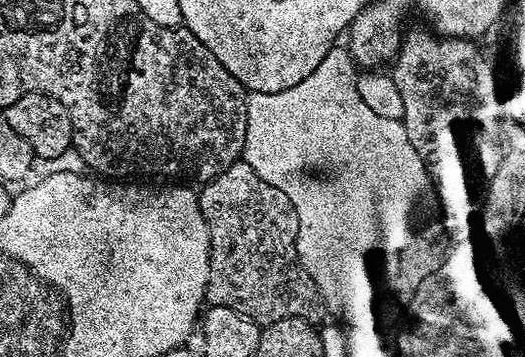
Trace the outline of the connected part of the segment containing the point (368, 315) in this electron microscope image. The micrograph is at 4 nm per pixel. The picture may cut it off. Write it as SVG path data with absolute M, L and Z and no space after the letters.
M335 44L324 56L324 60L320 60L316 72L312 72L312 76L304 76L304 80L300 80L300 84L275 94L251 93L246 104L246 143L242 149L242 158L253 168L256 176L260 176L268 184L280 188L280 192L284 192L284 196L288 196L298 217L298 259L302 261L305 270L310 273L311 280L318 286L325 309L329 313L331 310L332 313L339 314L343 318L341 321L351 331L374 330L381 318L389 316L390 309L397 302L409 303L416 288L420 288L420 284L424 280L428 280L428 276L432 276L432 272L441 264L444 257L444 245L442 246L437 232L432 227L422 226L419 228L418 234L414 231L414 205L421 200L422 194L431 193L432 190L430 174L426 170L426 161L418 155L416 148L412 148L412 140L408 140L408 132L402 121L376 116L376 113L368 108L367 104L364 104L364 100L357 94L355 79L354 57L351 56L345 45Z

